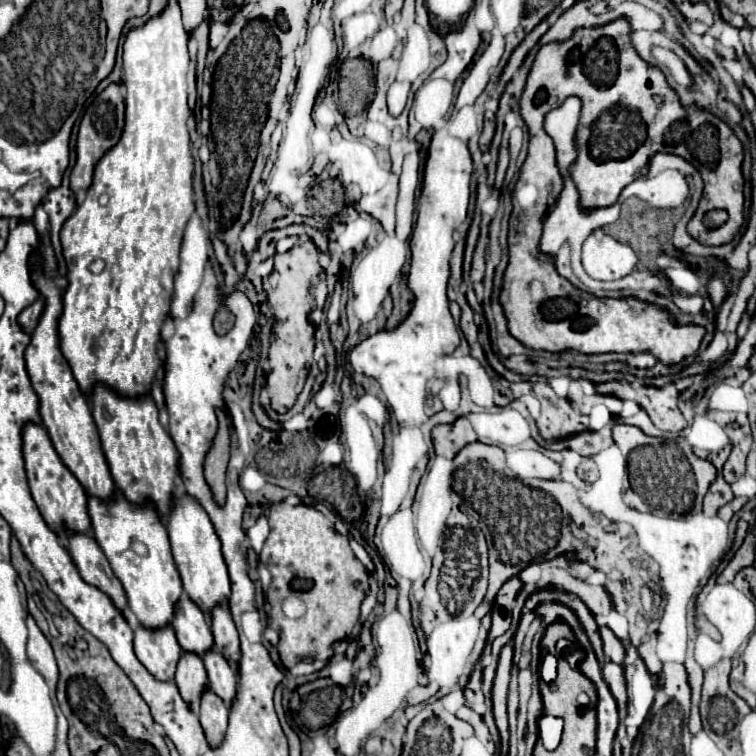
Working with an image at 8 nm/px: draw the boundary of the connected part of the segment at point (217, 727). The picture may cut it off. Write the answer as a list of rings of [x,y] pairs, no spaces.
[[[207,686],[201,694],[199,722],[211,746],[219,746],[223,742],[227,730],[227,716],[229,716],[229,706]]]

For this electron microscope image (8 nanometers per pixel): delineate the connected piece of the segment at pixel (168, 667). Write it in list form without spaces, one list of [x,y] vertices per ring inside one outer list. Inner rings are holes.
[[[171,624],[157,630],[145,626],[135,630],[135,654],[157,680],[173,680],[181,652]]]

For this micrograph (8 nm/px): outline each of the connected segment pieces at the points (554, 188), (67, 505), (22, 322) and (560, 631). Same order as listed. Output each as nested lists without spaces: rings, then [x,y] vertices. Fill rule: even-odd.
[[[539,110],[535,114],[535,142],[529,142],[527,162],[523,164],[523,180],[527,184],[535,184],[535,206],[533,208],[513,208],[515,228],[509,230],[509,264],[503,278],[501,290],[501,306],[505,310],[509,322],[509,334],[517,338],[523,346],[531,350],[547,350],[547,352],[563,352],[575,350],[581,354],[609,354],[609,352],[651,352],[659,362],[673,366],[683,358],[695,354],[699,350],[701,338],[705,336],[705,328],[701,326],[677,326],[669,312],[635,300],[635,298],[595,298],[579,288],[575,288],[569,280],[559,276],[553,268],[553,260],[539,252],[541,226],[547,206],[555,202],[563,188],[561,174],[555,164],[555,148],[553,140],[543,130],[543,120],[549,110]],[[535,282],[539,282],[541,292],[535,290]]]
[[[27,422],[27,426],[23,426],[23,460],[25,460],[25,472],[27,472],[31,496],[39,506],[39,512],[45,518],[45,522],[55,532],[61,532],[63,528],[75,532],[87,532],[91,528],[91,522],[87,518],[87,494],[79,484],[79,480],[69,472],[69,468],[55,452],[51,438],[41,424]]]
[[[37,300],[35,304],[27,306],[27,308],[19,314],[17,322],[19,322],[19,326],[21,326],[21,330],[23,330],[25,334],[31,334],[31,332],[35,330],[35,326],[37,326],[37,322],[39,322],[41,312],[43,312],[43,302],[41,302],[41,300]]]
[[[555,622],[555,624],[551,624],[551,626],[547,628],[547,632],[545,632],[541,644],[543,644],[545,650],[555,650],[555,644],[557,644],[561,638],[575,640],[575,636],[573,636],[573,632],[569,630],[567,624],[563,624],[563,622]]]

